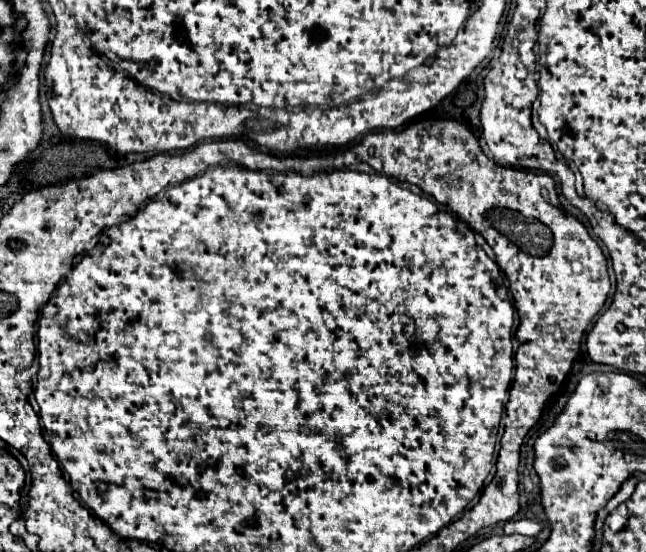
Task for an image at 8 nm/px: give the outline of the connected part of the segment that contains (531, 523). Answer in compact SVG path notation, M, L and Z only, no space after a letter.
M522 518L522 520L510 520L510 522L506 522L504 532L506 532L506 534L526 534L526 536L536 536L542 528L544 528L544 524L540 524L540 522L536 522L536 520Z

